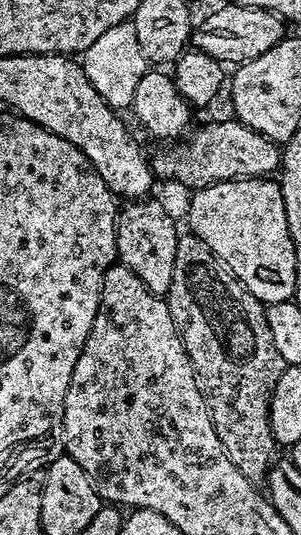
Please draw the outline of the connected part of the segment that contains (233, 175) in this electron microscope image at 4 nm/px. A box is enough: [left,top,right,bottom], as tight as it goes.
[152,118,282,189]

